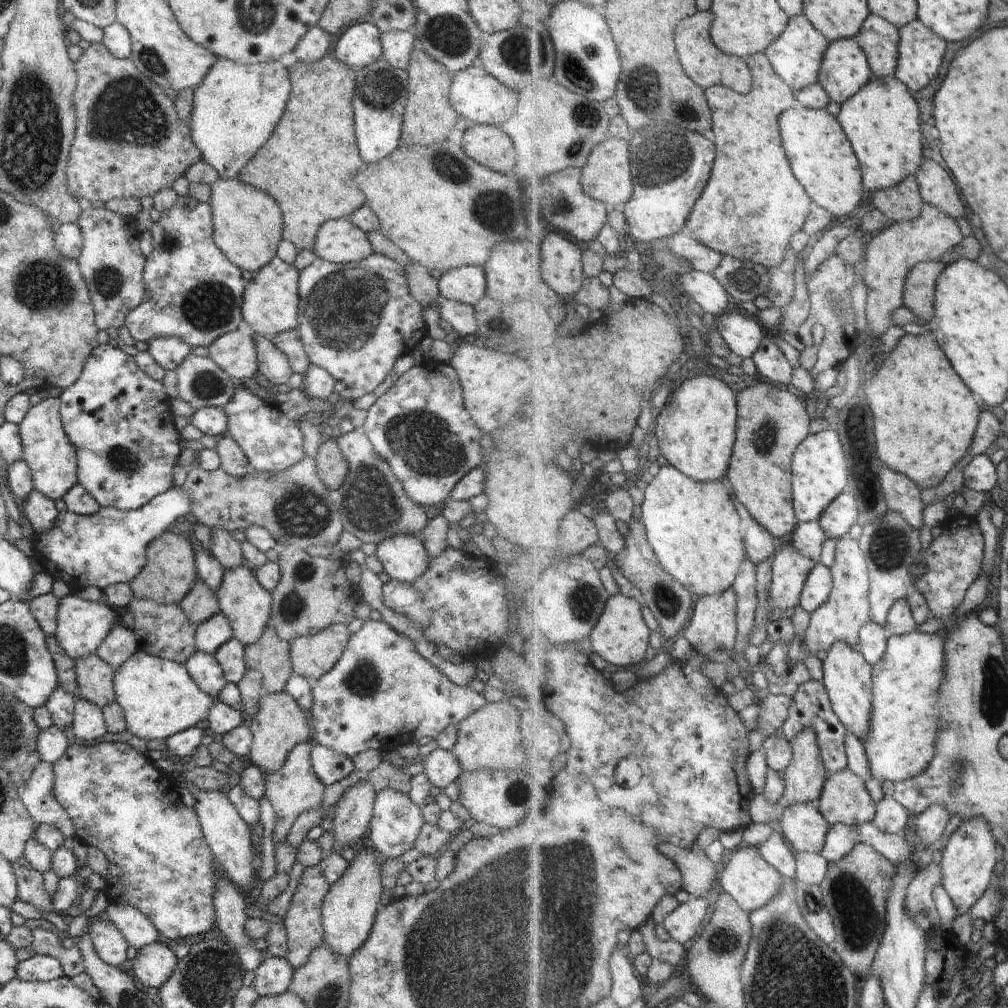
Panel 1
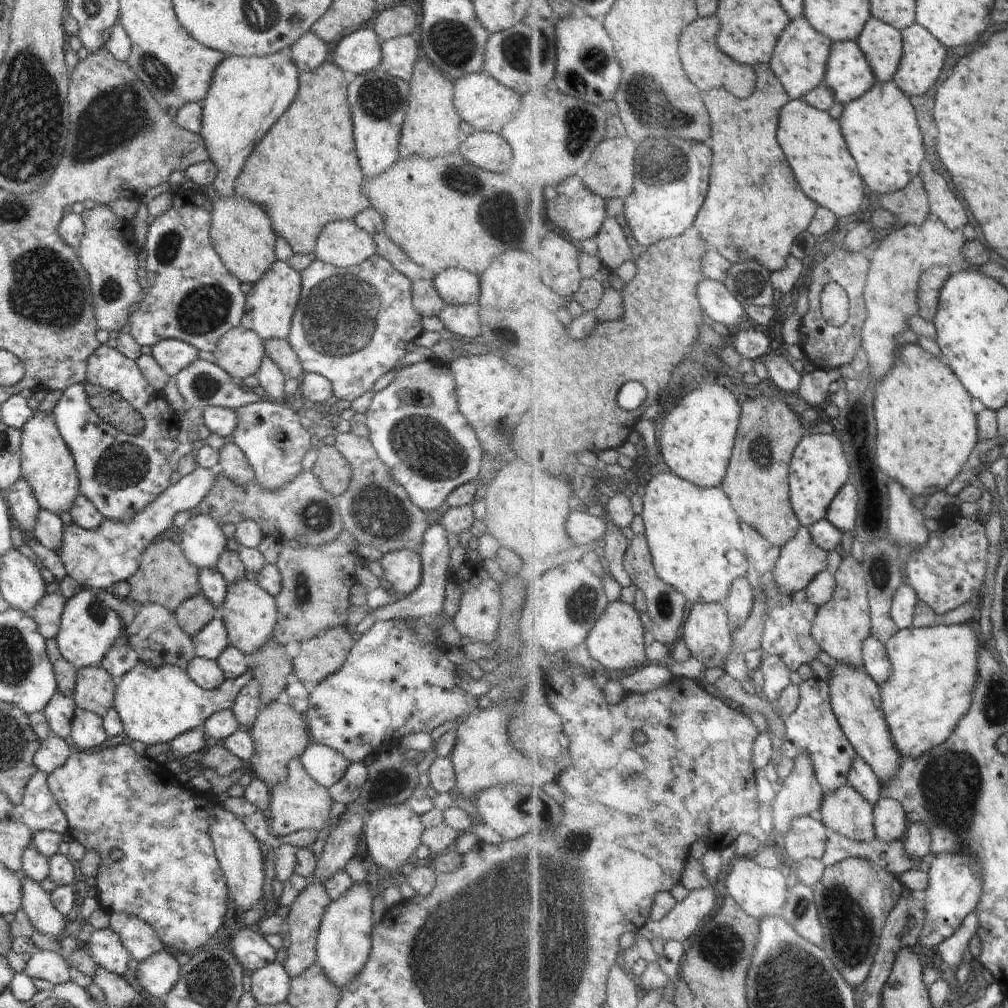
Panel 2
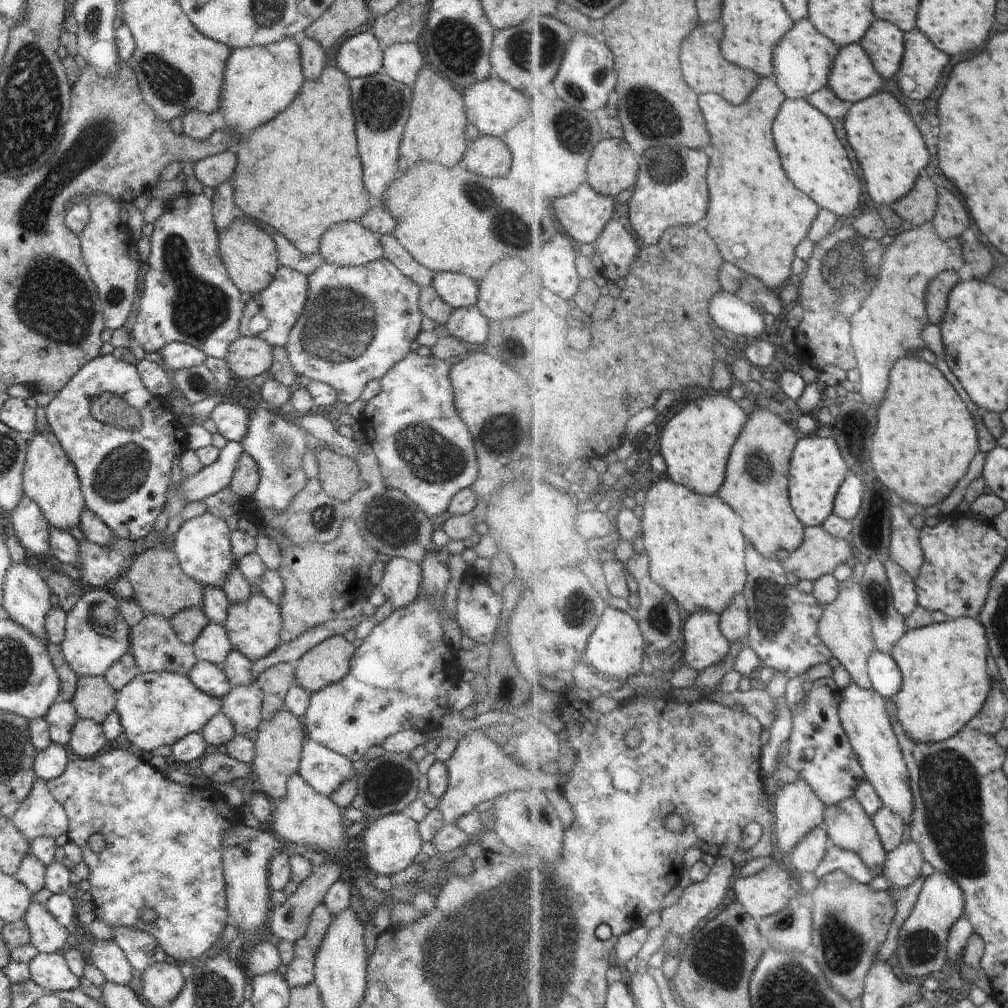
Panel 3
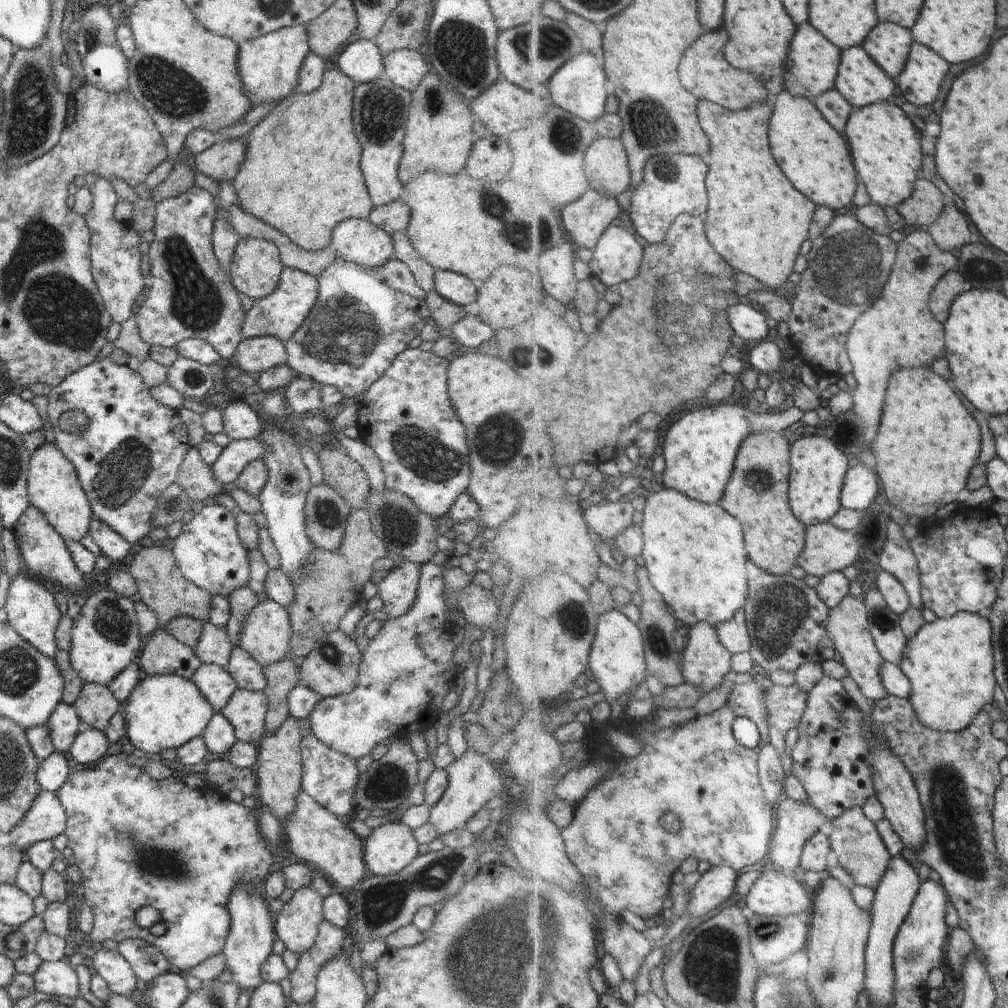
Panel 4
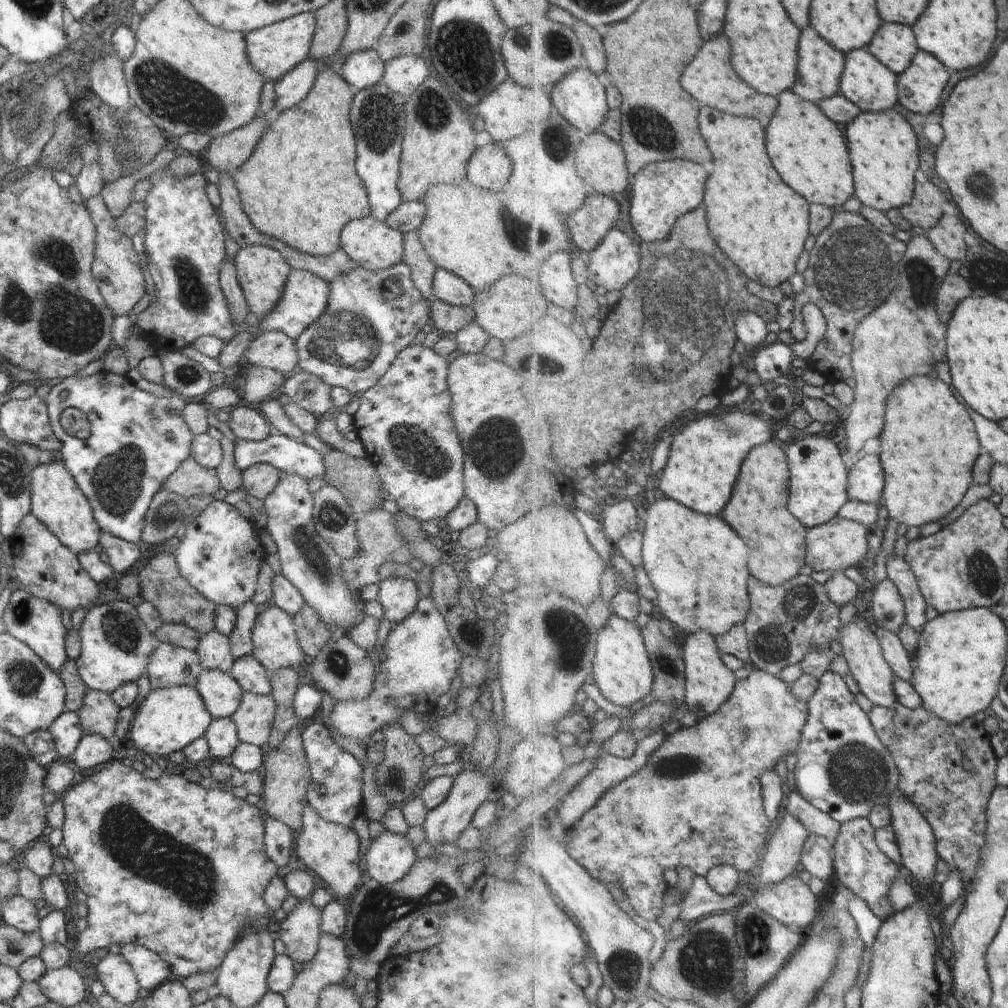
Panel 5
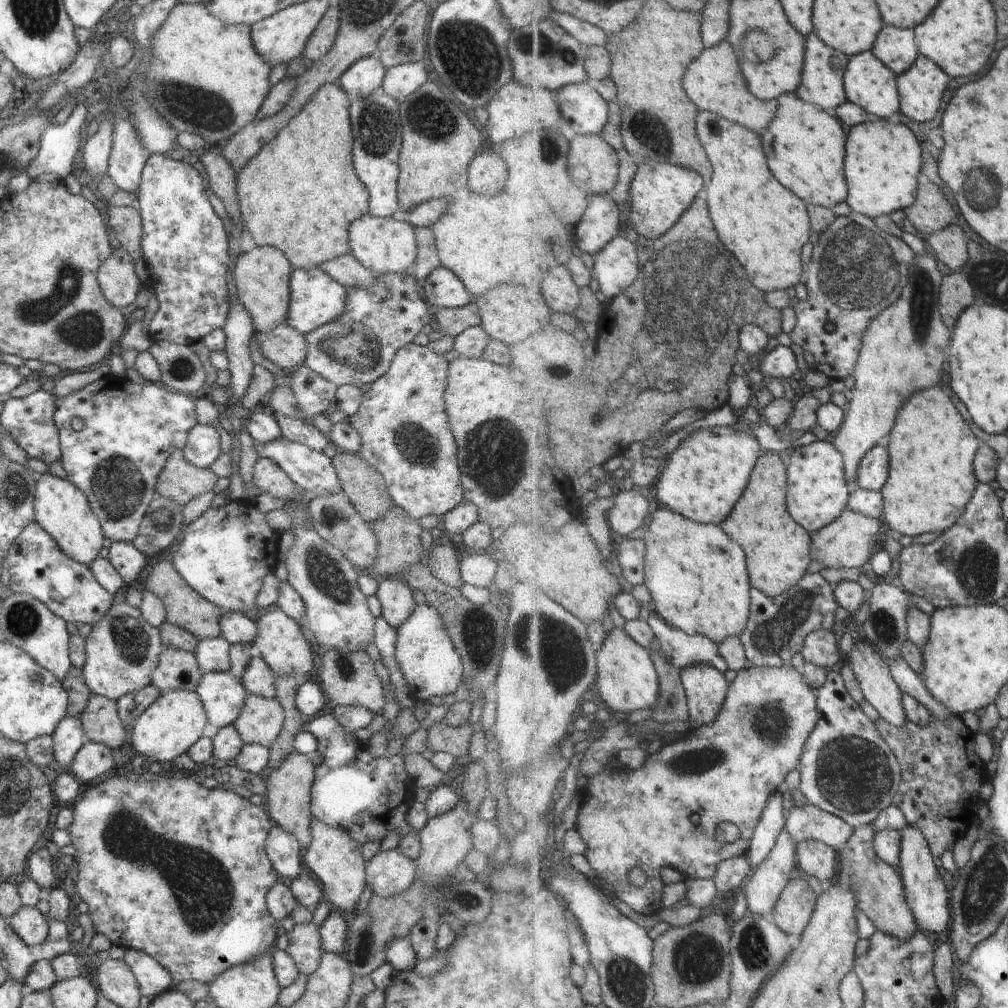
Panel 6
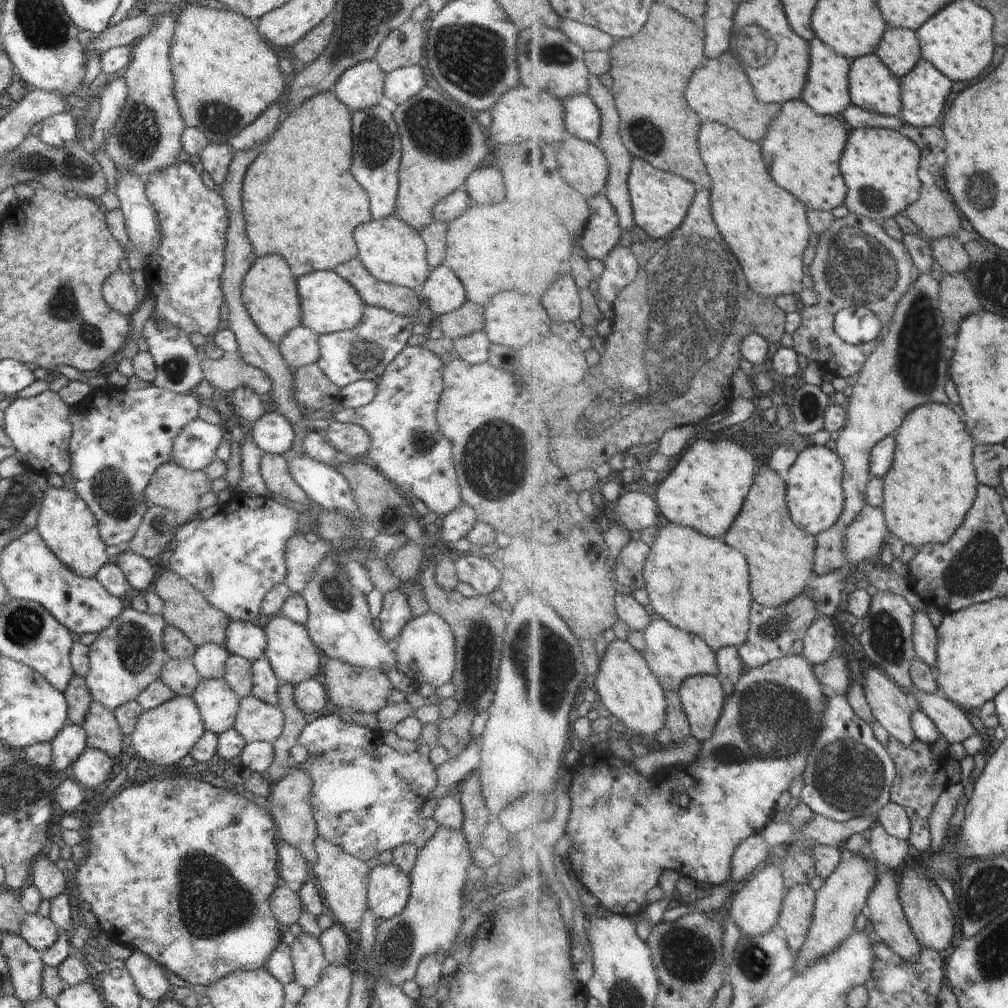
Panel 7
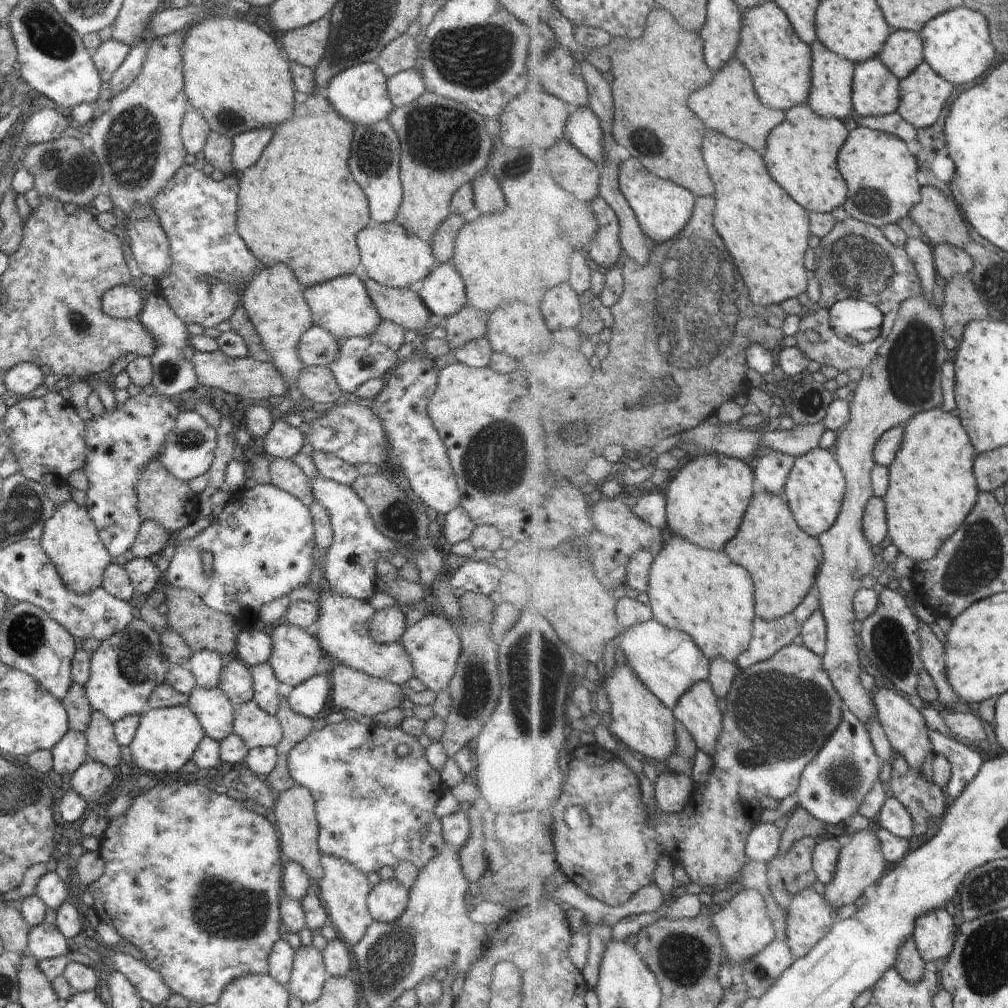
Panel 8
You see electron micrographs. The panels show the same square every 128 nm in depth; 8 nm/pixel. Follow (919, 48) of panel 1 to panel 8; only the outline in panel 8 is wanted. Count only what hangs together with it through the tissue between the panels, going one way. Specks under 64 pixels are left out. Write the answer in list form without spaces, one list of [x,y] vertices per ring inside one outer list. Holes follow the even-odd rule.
[[[924,61],[916,72],[901,81],[901,90],[904,95],[899,113],[917,129],[926,129],[939,122],[948,100],[956,90],[956,85],[946,80],[931,64]]]

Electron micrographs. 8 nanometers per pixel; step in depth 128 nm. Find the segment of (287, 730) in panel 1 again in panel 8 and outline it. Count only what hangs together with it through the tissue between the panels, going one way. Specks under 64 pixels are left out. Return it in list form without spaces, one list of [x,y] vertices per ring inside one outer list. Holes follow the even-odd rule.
[[[295,784],[292,788],[276,794],[276,802],[272,809],[276,818],[274,826],[278,832],[283,859],[300,864],[309,878],[320,882],[320,878],[324,876],[324,869],[320,864],[321,852],[317,843],[318,823],[312,794],[308,792],[308,788]]]

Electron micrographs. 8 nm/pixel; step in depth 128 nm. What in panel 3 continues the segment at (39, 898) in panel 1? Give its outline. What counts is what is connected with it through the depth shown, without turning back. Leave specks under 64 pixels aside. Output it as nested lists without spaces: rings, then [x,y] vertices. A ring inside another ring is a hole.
[[[31,900],[29,910],[23,917],[31,935],[31,944],[39,953],[51,954],[64,949],[68,933],[43,905]]]

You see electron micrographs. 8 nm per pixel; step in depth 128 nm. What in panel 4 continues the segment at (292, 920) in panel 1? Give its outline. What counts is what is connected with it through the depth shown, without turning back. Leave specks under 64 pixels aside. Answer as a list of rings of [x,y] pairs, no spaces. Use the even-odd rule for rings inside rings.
[[[323,919],[318,928],[316,942],[304,954],[300,954],[295,970],[290,971],[288,978],[291,984],[291,998],[296,1004],[308,1004],[316,994],[316,976],[320,968],[342,954],[347,944],[344,930],[332,926]]]

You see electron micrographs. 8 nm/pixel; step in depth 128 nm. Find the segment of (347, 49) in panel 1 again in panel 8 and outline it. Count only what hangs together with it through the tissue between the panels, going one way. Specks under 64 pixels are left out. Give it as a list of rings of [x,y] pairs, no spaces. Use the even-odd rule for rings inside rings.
[[[375,62],[360,63],[334,76],[322,93],[330,101],[332,108],[354,127],[358,124],[376,124],[386,119],[395,108],[388,94],[387,78]]]

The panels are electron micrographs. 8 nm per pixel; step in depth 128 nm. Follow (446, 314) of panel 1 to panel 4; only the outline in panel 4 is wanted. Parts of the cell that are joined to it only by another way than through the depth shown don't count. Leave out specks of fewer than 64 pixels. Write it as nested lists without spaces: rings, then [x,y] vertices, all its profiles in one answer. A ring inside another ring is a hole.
[[[467,314],[460,322],[456,322],[450,328],[450,332],[452,339],[465,350],[469,348],[478,350],[481,344],[494,336],[492,328],[472,314]]]

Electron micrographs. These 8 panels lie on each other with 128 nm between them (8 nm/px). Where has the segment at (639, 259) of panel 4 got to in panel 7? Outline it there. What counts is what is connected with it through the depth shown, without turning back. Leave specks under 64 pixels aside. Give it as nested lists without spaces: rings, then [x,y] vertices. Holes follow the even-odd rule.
[[[618,246],[606,260],[604,273],[600,276],[599,292],[613,305],[621,292],[640,276],[640,262],[631,246]]]

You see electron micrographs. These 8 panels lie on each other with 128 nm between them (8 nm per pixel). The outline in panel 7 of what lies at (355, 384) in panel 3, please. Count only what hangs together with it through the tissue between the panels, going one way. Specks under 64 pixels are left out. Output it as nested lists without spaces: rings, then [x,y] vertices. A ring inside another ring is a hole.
[[[366,304],[360,324],[349,330],[320,334],[320,358],[316,360],[318,368],[338,386],[344,388],[360,379],[378,380],[384,369],[406,348],[412,328],[420,322],[416,316],[398,316],[386,308],[376,308]]]

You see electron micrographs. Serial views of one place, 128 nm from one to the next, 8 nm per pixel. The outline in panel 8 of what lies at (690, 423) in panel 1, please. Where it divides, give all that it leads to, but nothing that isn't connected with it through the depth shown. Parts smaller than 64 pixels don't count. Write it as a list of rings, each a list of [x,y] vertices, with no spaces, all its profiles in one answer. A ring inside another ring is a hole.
[[[701,452],[695,453],[695,458],[690,460],[679,472],[679,475],[670,482],[668,492],[668,529],[672,534],[684,536],[692,540],[692,544],[700,544],[702,548],[712,548],[722,552],[740,532],[744,516],[752,504],[752,498],[757,494],[755,484],[756,474],[754,465],[736,456],[720,456],[720,454]]]

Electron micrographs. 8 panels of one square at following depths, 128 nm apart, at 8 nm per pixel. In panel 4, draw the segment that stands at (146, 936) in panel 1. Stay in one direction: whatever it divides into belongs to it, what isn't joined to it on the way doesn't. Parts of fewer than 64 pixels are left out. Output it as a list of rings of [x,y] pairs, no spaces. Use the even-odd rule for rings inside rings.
[[[124,938],[117,944],[116,950],[128,962],[137,978],[146,984],[164,972],[175,970],[160,949],[142,938]]]

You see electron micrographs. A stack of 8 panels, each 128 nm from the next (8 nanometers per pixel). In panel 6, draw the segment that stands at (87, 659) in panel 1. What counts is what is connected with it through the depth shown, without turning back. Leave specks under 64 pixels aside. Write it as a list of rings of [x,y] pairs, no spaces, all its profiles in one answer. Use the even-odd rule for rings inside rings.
[[[91,695],[84,712],[78,716],[89,742],[120,748],[128,737],[120,720],[117,704],[100,695]]]

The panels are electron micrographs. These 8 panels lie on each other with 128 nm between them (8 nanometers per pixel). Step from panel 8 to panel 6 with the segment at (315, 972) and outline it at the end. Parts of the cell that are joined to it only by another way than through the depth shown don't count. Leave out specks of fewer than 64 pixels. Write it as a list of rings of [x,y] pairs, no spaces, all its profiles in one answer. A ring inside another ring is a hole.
[[[304,922],[285,933],[289,941],[285,951],[292,957],[299,972],[306,976],[316,972],[323,952],[319,927],[313,922]]]

